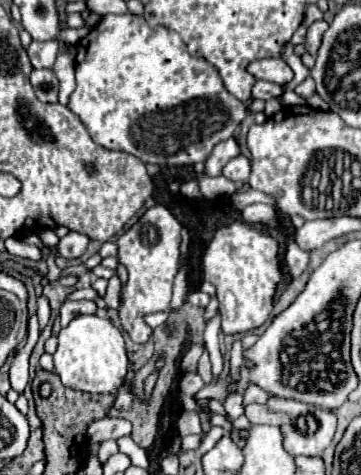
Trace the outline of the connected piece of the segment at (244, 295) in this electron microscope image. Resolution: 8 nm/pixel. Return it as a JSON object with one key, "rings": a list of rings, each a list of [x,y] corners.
{"rings":[[[236,221],[220,227],[210,241],[202,259],[204,279],[216,287],[220,301],[222,333],[246,333],[264,325],[272,313],[272,301],[278,283],[282,281],[278,263],[278,243],[270,235]]]}

